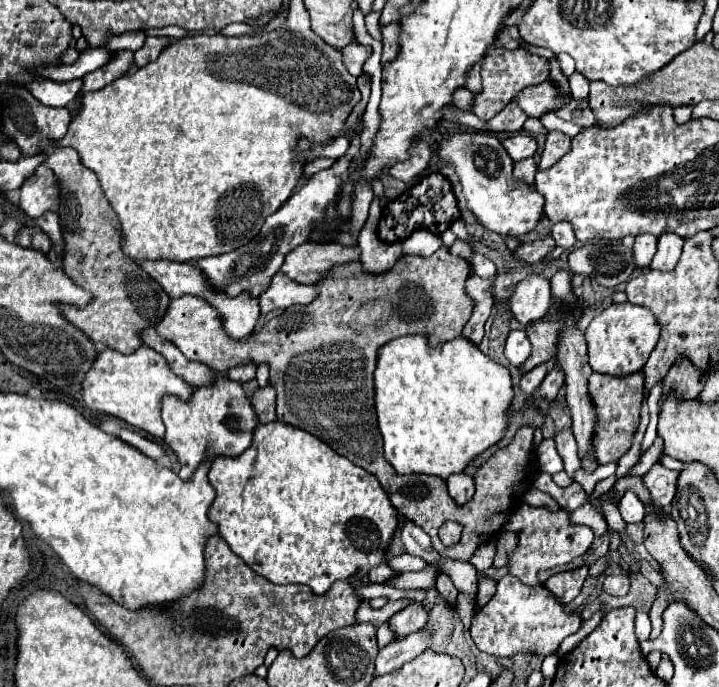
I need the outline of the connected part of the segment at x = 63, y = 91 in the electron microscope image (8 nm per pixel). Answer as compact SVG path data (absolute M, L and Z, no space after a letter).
M32 80L30 84L24 84L24 82L16 82L16 84L30 90L30 94L38 102L42 102L44 106L52 106L52 108L68 106L76 98L78 90L82 88L82 80L70 80L70 82Z

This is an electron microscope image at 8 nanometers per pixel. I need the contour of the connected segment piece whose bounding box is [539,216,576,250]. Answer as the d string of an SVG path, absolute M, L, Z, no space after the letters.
M543 216L539 223L550 224L552 236L554 236L554 240L556 240L556 246L562 246L562 248L566 248L566 250L572 250L572 248L574 248L576 236L574 236L572 226L570 226L568 222L558 222L558 224L554 224L550 222L546 216Z

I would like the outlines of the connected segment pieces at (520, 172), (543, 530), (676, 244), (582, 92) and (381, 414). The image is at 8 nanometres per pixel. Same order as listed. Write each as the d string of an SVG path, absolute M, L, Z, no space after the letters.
M526 158L526 160L520 160L514 164L514 176L518 180L524 180L528 184L534 184L534 174L536 174L536 162L534 158Z
M524 502L518 505L516 512L512 512L512 516L508 516L508 524L504 524L500 532L502 534L514 532L518 536L518 546L514 552L510 552L506 568L512 576L516 576L528 586L540 584L537 575L531 575L529 572L550 570L554 566L568 564L576 556L582 556L594 540L592 530L588 530L584 525L575 525L570 522L570 512L562 508L557 512L551 512L547 508L532 507Z
M664 234L658 238L658 252L650 264L650 268L654 270L662 270L662 272L668 272L668 270L674 270L680 254L682 254L682 246L684 246L684 240L676 234Z
M580 72L570 76L570 92L576 100L588 100L588 80Z
M400 336L388 344L384 344L378 352L378 366L374 372L374 384L376 384L376 414L378 414L378 428L382 432L384 438L384 456L386 460L396 468L398 474L428 474L428 476L438 476L442 480L446 480L450 474L460 474L464 472L464 468L484 450L488 450L492 444L500 442L506 428L508 428L508 410L514 398L514 390L512 390L512 380L510 380L510 372L508 368L496 364L494 360L490 360L486 354L482 354L478 350L478 346L474 346L472 342L468 342L466 338L458 336L456 340L442 344L438 348L430 348L426 344L424 336Z

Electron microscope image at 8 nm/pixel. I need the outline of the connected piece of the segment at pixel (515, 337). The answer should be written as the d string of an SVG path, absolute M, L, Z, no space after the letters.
M512 330L508 340L506 340L506 348L504 348L506 358L514 366L522 366L528 360L530 350L532 350L532 346L530 346L530 340L528 340L526 332L524 330Z

